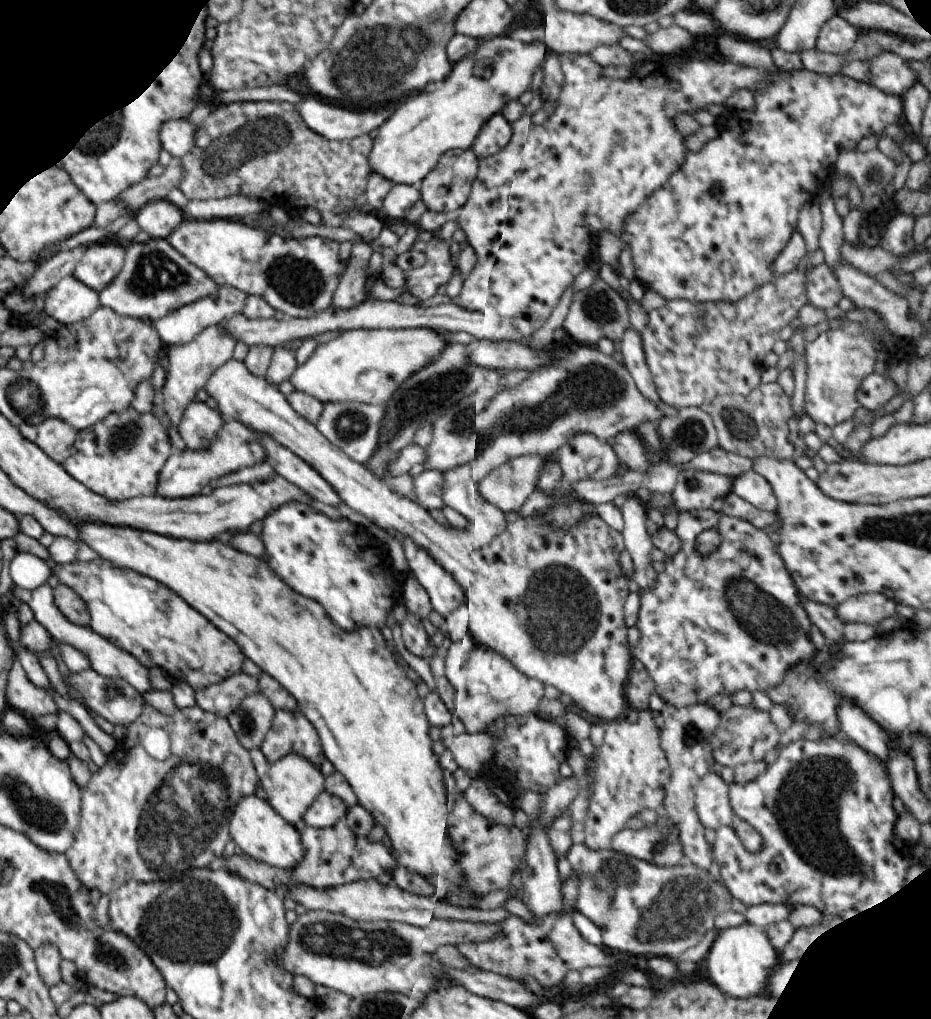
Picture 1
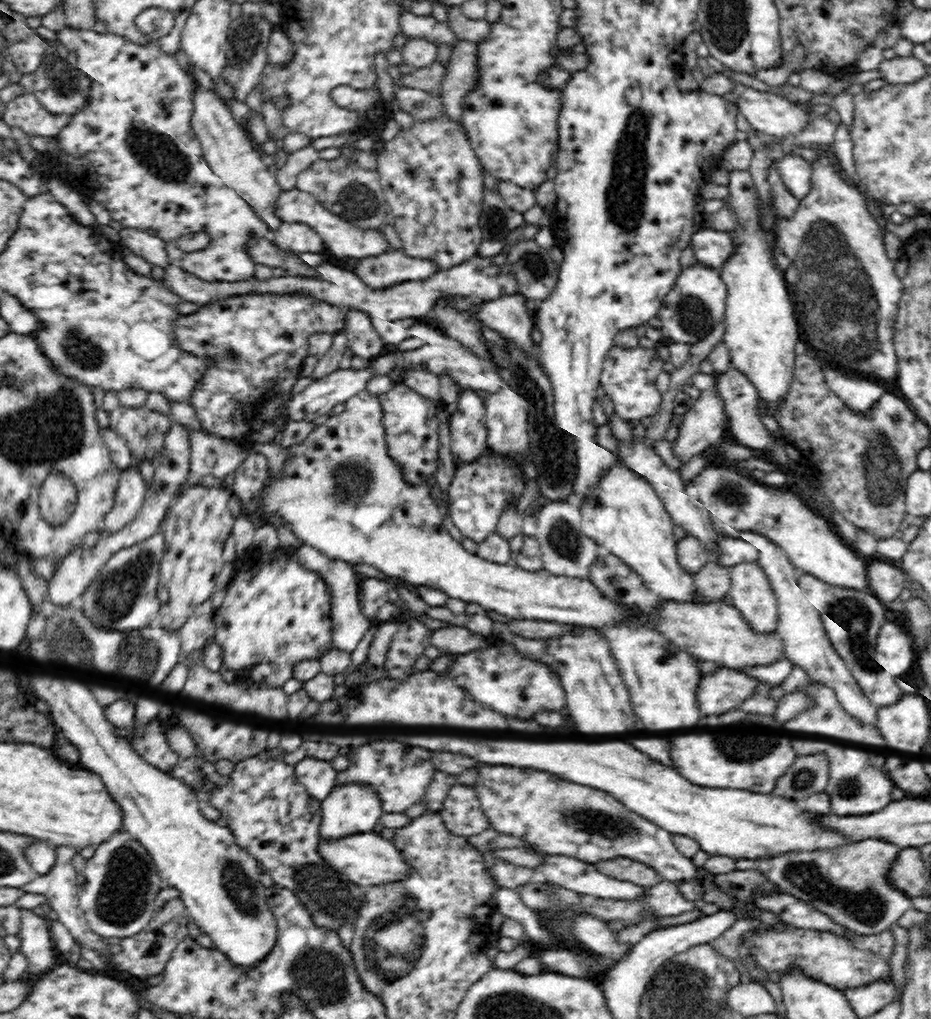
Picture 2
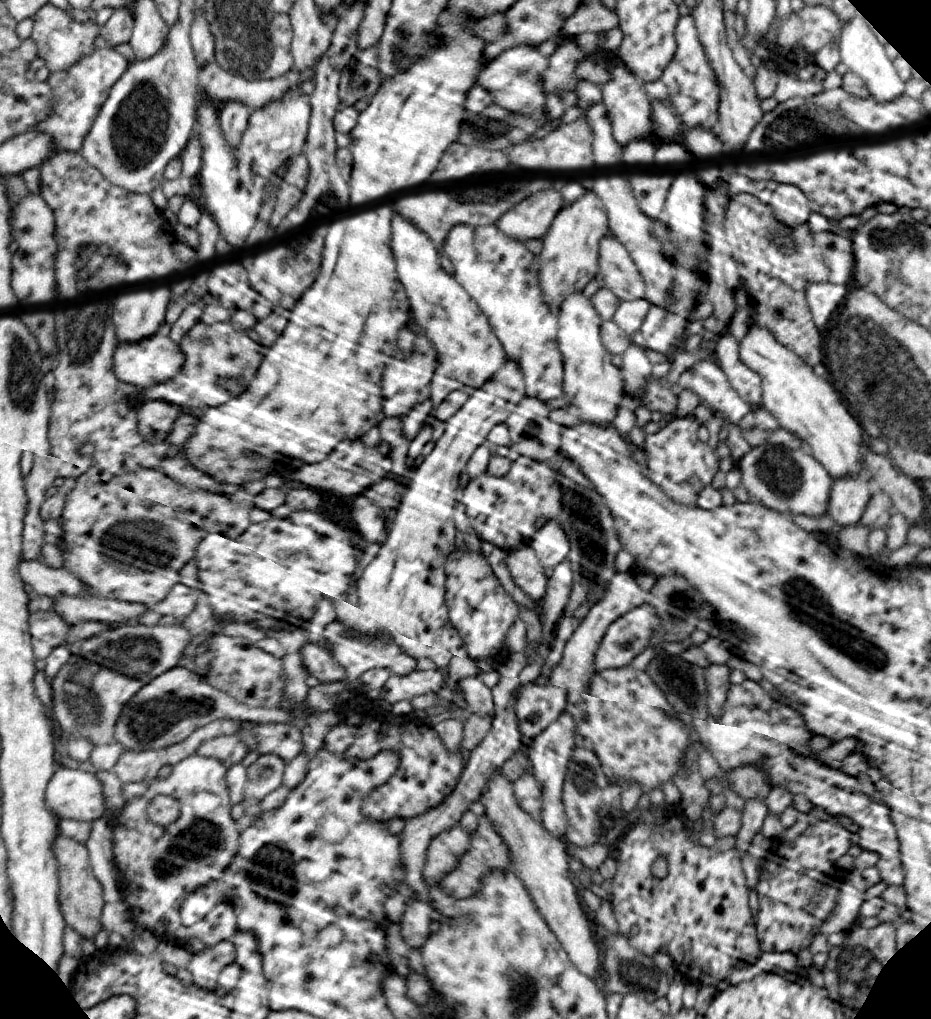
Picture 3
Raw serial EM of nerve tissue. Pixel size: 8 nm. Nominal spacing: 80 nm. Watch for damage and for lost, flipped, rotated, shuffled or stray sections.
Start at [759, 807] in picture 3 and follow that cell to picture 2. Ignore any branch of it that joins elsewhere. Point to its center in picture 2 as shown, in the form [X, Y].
[413, 27]

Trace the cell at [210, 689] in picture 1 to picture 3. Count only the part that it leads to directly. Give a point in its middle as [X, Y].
[229, 284]

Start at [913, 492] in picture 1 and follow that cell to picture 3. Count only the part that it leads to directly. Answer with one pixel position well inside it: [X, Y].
[539, 858]

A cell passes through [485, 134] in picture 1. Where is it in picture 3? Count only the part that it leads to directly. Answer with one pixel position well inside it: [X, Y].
[846, 503]

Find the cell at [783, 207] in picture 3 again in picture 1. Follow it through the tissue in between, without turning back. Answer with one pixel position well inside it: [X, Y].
[178, 137]

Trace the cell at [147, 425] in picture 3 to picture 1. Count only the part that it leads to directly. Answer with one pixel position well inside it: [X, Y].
[327, 810]

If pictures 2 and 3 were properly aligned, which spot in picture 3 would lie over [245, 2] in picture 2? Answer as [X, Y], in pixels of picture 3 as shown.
[673, 1006]

